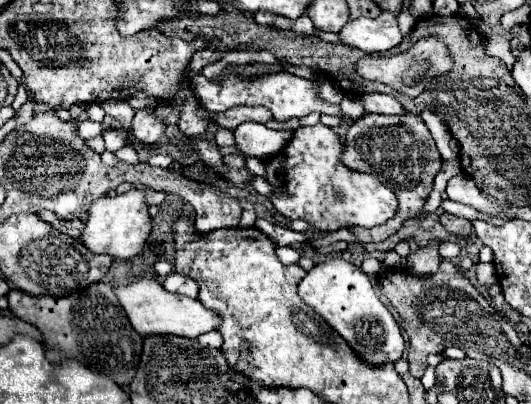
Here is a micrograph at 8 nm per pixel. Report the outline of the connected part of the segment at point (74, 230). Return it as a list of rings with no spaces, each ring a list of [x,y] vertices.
[[[42,210],[38,216],[40,216],[42,220],[46,220],[48,224],[52,224],[56,230],[60,230],[60,232],[76,238],[76,240],[80,240],[82,230],[84,230],[84,222],[82,222],[82,220],[64,220],[64,222],[62,222],[58,216],[54,216],[54,214],[48,212],[48,210]]]

